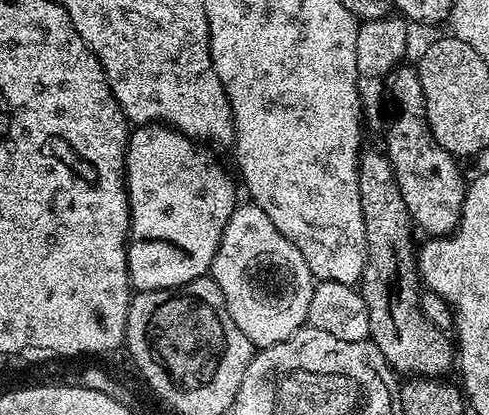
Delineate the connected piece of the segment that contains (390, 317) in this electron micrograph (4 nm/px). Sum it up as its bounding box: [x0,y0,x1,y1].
[358,146,456,377]

